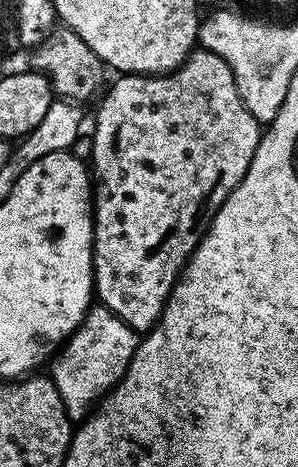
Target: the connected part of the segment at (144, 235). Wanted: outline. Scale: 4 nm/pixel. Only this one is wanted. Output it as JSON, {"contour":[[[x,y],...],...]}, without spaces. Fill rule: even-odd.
{"contour":[[[206,50],[192,51],[187,61],[173,72],[162,74],[123,74],[102,93],[103,101],[99,104],[99,113],[95,116],[93,129],[93,154],[90,163],[93,165],[93,219],[95,221],[95,242],[91,246],[91,266],[93,269],[93,292],[98,303],[104,308],[113,310],[117,318],[121,318],[137,334],[150,332],[152,326],[159,321],[165,302],[179,281],[179,274],[187,265],[188,258],[194,254],[195,247],[207,233],[212,218],[217,210],[229,198],[231,191],[245,178],[249,170],[249,162],[253,162],[253,154],[259,145],[261,125],[245,106],[241,94],[237,90],[237,82],[233,78],[233,70],[229,70],[229,62],[217,54]]]}

